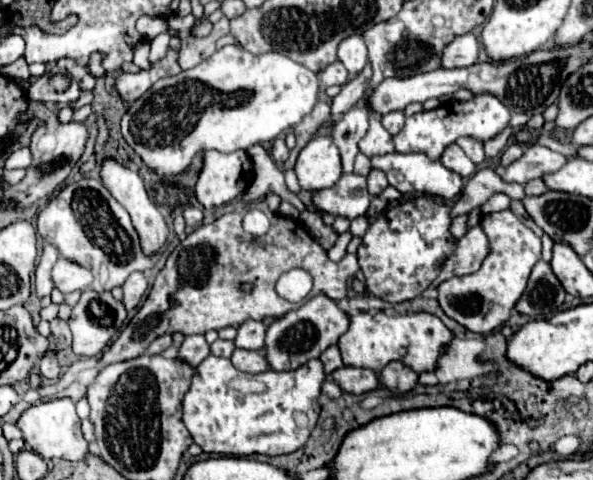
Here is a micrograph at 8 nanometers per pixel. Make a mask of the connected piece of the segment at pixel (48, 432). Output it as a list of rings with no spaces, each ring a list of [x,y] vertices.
[[[59,398],[29,406],[23,412],[23,416],[17,420],[17,426],[21,428],[29,448],[39,456],[43,456],[45,460],[51,458],[83,460],[89,454],[89,442],[81,434],[81,420],[75,414],[75,402],[71,398]]]

